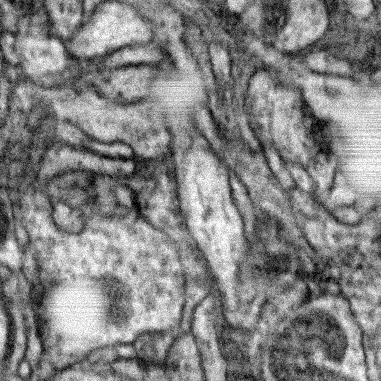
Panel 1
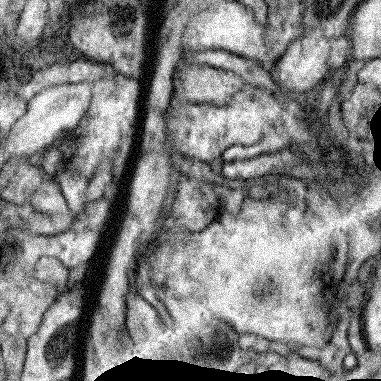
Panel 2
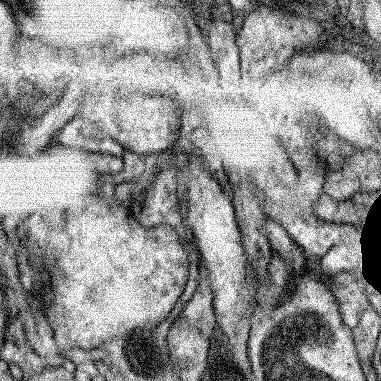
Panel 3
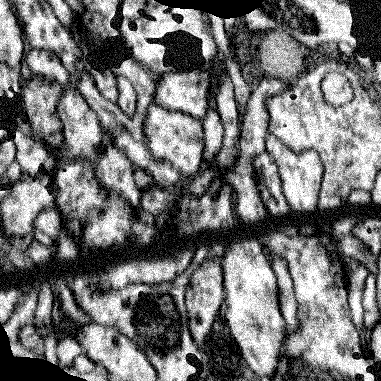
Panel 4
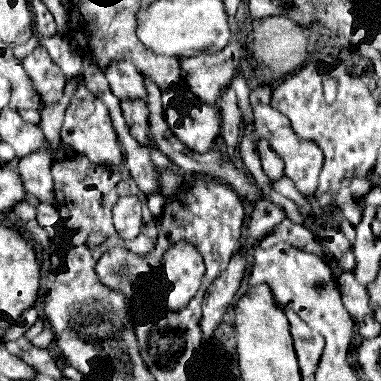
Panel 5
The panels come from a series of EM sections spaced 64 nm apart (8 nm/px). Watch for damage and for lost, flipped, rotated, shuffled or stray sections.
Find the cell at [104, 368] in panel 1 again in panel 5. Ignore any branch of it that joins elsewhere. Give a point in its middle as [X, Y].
[0, 361]

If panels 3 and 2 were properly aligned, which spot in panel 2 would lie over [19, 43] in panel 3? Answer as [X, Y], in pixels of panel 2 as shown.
[342, 43]

